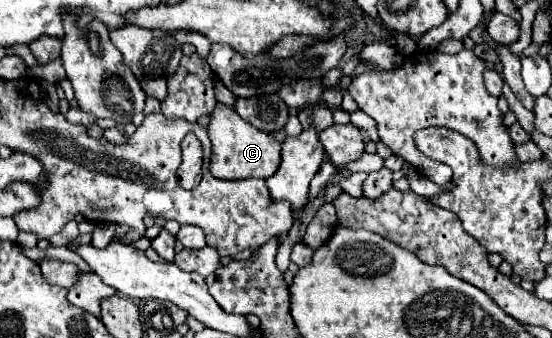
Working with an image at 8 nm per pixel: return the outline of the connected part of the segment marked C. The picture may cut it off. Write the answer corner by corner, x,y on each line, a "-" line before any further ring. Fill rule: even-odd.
218,104
210,114
208,136
212,140
212,160
210,172
222,180
242,180
242,178
268,178
280,166
280,142
272,134
264,134
252,128
246,120
236,116
234,108

